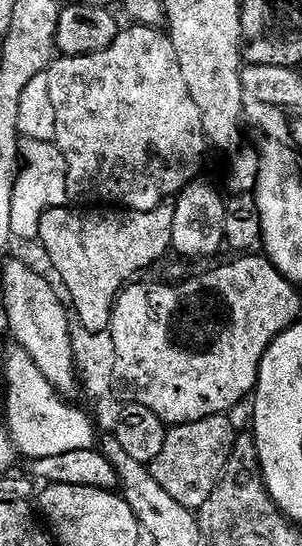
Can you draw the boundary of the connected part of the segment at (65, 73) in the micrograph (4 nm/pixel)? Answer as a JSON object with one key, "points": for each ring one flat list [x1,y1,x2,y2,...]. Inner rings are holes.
{"points":[[135,24,121,29,120,35,102,52,83,54,66,58,57,57,46,73,50,84,50,104,54,104,54,124,56,125,56,147,62,152,68,169,68,181,73,187,85,190,96,198,101,198,101,203,111,204,116,208,125,210,153,210,163,202,175,199,180,191,197,177,196,169,204,158,204,125,202,112,198,104,194,104,194,96,190,96,190,88,186,88,186,80,182,76,182,68,178,68,178,52,174,52,174,44,163,29,155,26,138,26]]}

